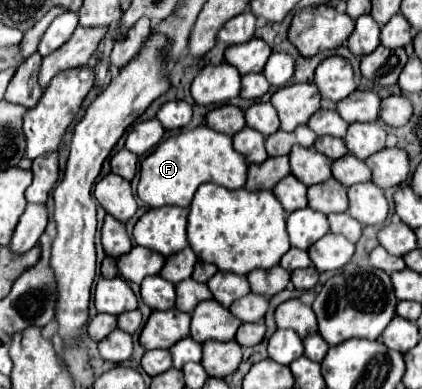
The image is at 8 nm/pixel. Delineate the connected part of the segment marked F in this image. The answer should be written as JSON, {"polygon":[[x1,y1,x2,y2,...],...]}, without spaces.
{"polygon":[[198,126,194,130,184,130,178,136,170,136,166,138,142,164,140,164,140,184,138,184,138,198,148,204,150,208,162,208,162,206,180,206,180,208,188,208,192,202,194,192,198,190,200,184,204,182,214,182,220,184,224,188,230,190,238,190,244,186,246,182,246,170,248,170,248,162,242,154,238,154,232,148,232,138,226,134,220,134,208,126]]}

